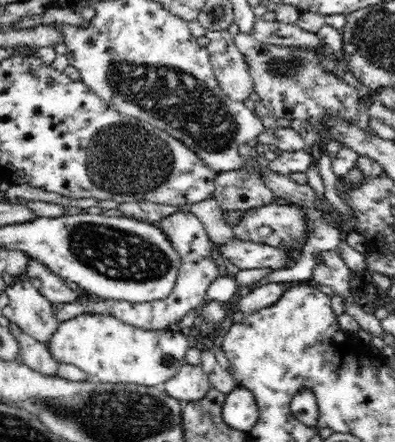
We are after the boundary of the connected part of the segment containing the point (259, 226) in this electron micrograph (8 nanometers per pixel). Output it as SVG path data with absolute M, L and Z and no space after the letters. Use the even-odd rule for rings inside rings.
M279 203L250 209L250 212L233 228L236 238L243 241L270 244L272 246L296 249L301 252L305 245L306 216L300 206Z

